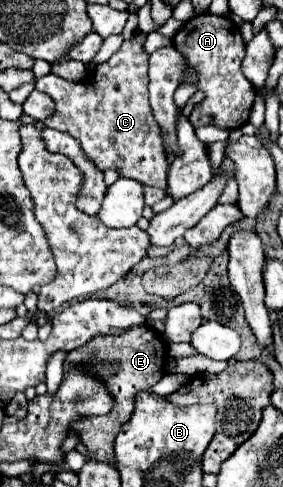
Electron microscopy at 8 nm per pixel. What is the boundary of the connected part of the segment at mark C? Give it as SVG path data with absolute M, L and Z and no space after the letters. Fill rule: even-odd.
M136 34L134 38L122 42L120 50L104 64L98 64L94 74L86 78L84 82L68 82L54 74L48 74L36 82L38 90L48 94L54 100L54 114L44 120L48 128L60 130L70 134L80 142L82 152L88 156L88 160L94 162L94 166L100 172L116 170L124 178L138 180L144 186L156 186L166 188L166 172L168 172L168 160L162 152L162 136L158 132L158 124L154 124L154 116L150 116L150 104L148 104L148 54L144 52L146 34Z

